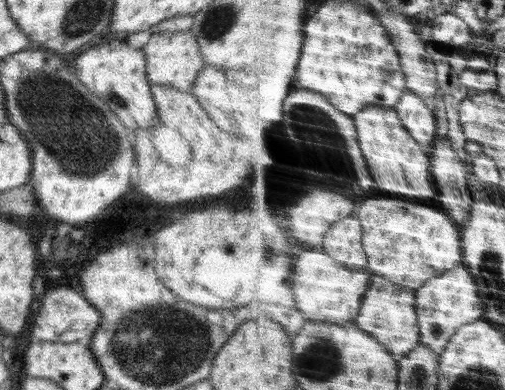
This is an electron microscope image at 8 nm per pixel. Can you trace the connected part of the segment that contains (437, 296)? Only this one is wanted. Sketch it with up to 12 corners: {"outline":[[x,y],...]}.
{"outline":[[465,263],[417,290],[421,343],[440,354],[485,301]]}

